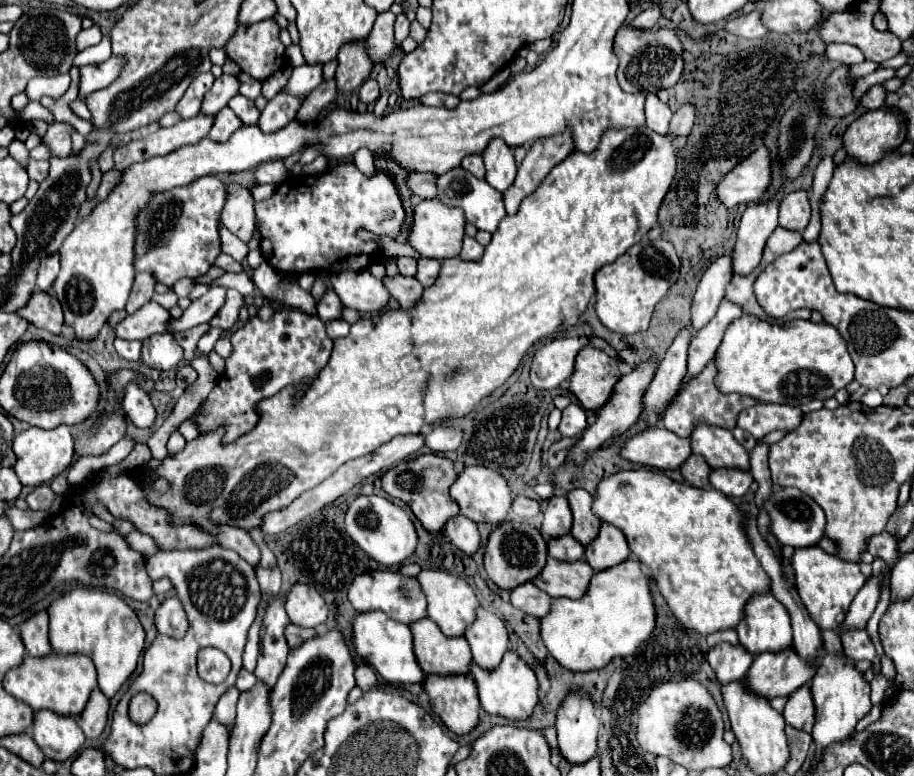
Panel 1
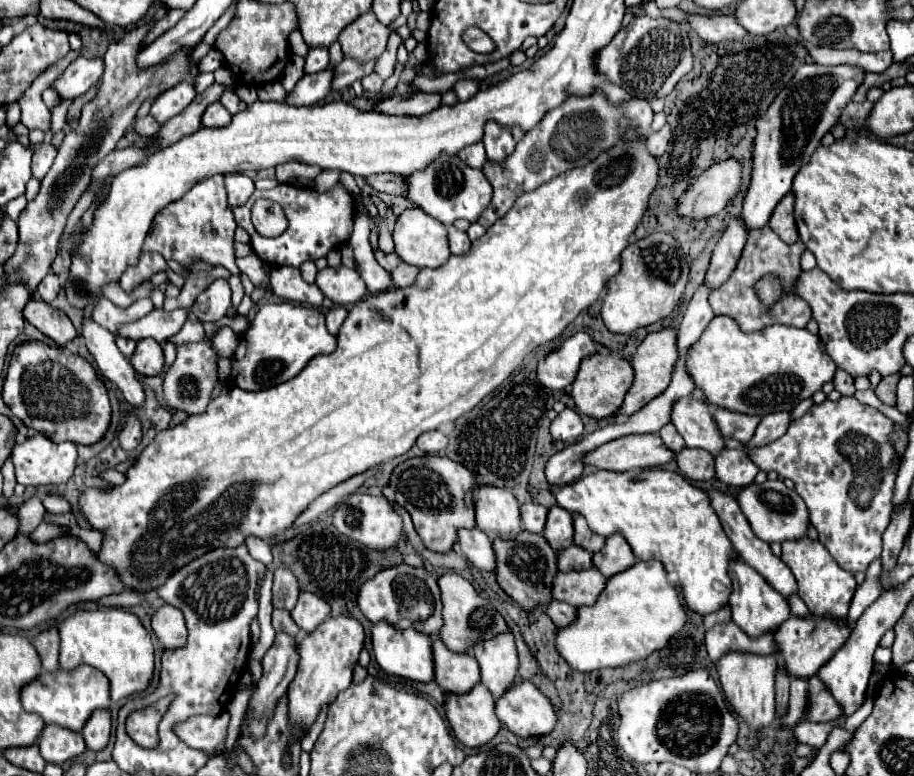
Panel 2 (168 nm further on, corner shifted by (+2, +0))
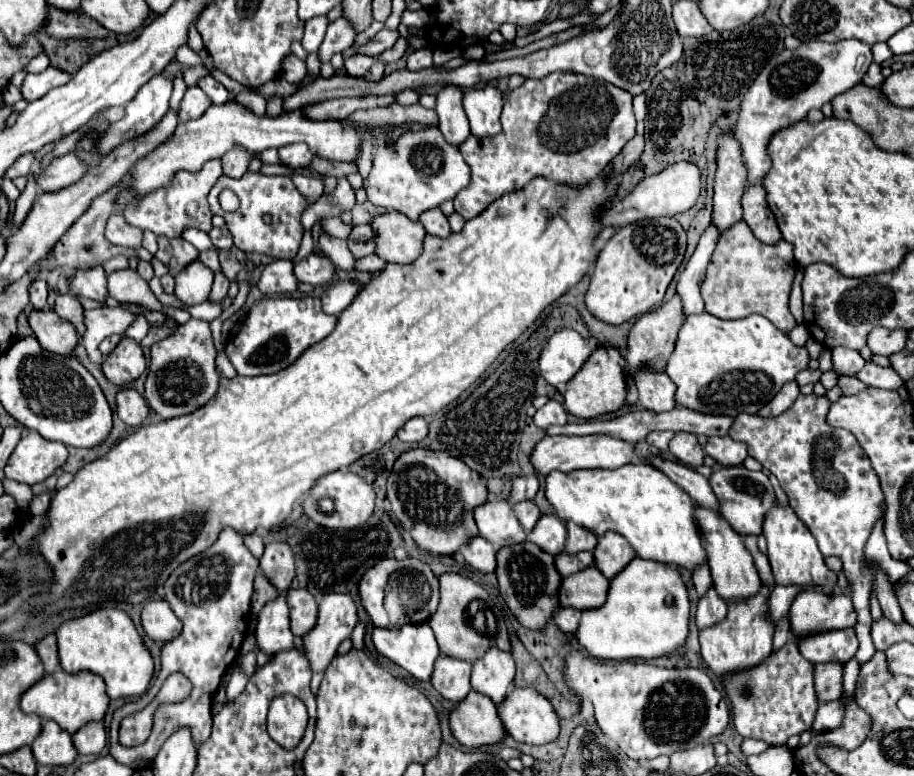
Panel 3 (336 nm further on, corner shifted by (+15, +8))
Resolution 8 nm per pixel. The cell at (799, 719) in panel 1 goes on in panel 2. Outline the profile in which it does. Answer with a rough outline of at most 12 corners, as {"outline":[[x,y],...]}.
{"outline":[[810,677],[808,721],[834,721],[844,711],[826,685]]}

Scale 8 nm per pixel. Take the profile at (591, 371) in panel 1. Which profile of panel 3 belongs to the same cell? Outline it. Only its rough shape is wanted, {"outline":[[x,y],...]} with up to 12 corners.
{"outline":[[597,347],[567,383],[565,409],[593,419],[627,395],[625,359]]}

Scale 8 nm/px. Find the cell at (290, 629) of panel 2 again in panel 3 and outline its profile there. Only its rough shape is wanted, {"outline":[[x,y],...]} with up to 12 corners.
{"outline":[[261,573],[255,577],[251,613],[277,599],[275,587]]}

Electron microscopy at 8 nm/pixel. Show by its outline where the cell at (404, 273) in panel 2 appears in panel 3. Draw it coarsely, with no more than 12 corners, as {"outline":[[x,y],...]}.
{"outline":[[379,255],[357,259],[355,269],[377,275],[385,269]]}

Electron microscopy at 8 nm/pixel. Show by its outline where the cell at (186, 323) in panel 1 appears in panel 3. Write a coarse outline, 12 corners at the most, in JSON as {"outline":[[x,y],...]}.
{"outline":[[123,307],[85,311],[83,345],[101,366],[101,341],[125,335],[137,315]]}

